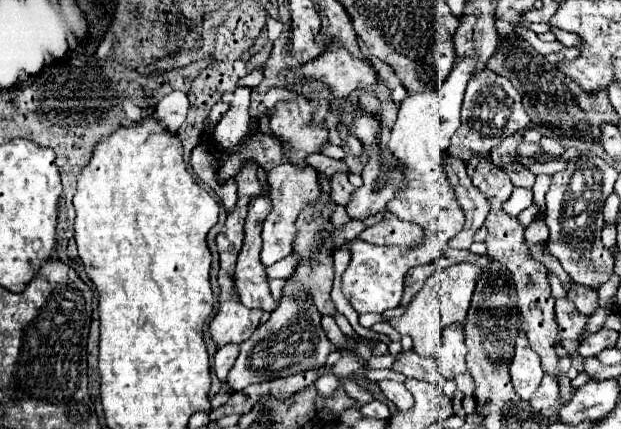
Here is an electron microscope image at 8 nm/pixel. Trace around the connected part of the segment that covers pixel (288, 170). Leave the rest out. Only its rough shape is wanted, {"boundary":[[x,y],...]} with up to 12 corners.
{"boundary":[[316,169],[268,171],[265,267],[292,253],[298,213],[320,197]]}

